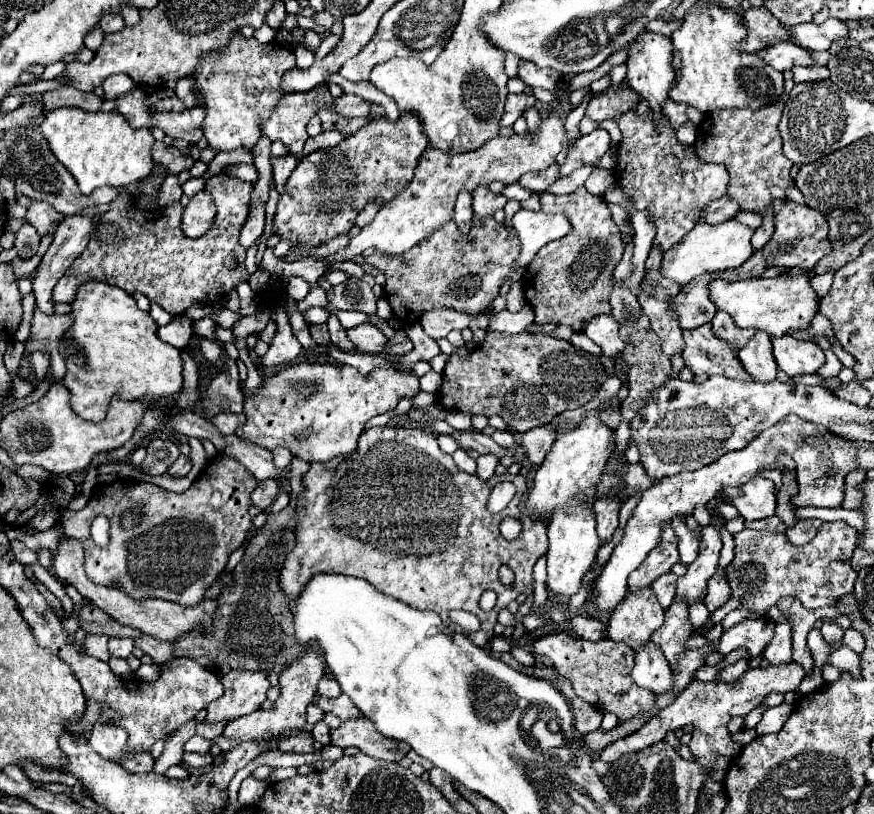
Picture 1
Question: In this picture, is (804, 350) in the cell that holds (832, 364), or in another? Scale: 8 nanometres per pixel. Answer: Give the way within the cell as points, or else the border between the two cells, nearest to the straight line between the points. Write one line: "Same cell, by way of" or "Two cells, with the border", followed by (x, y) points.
Two cells, with the border (812, 340), (814, 342), (817, 342), (822, 347), (826, 359), (825, 364), (822, 366), (820, 370), (817, 371), (817, 374)

